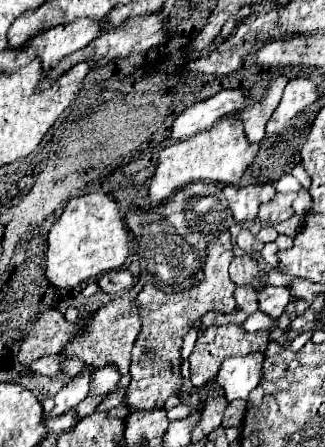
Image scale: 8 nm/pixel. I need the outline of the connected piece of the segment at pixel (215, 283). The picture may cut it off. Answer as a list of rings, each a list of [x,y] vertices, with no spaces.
[[[223,231],[207,245],[207,257],[203,265],[203,279],[193,285],[189,291],[175,291],[167,293],[159,287],[147,283],[143,291],[139,293],[139,311],[143,319],[143,331],[139,333],[139,339],[133,347],[133,363],[131,363],[131,383],[129,393],[123,403],[131,405],[133,411],[139,409],[161,409],[169,395],[175,393],[175,389],[183,383],[181,381],[181,355],[179,347],[185,337],[185,333],[193,327],[193,321],[201,319],[207,311],[221,311],[229,313],[235,311],[235,283],[231,283],[227,267],[233,259],[233,247],[231,247],[231,235],[229,231]]]

